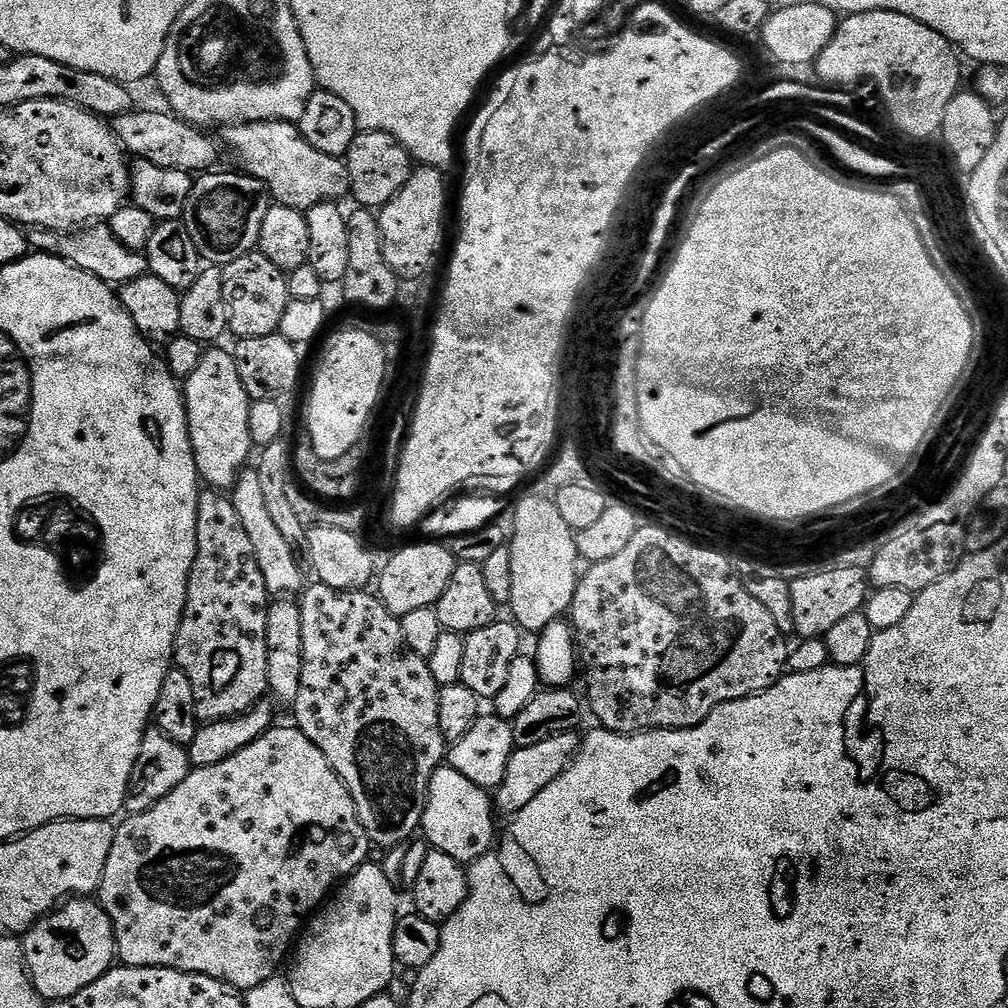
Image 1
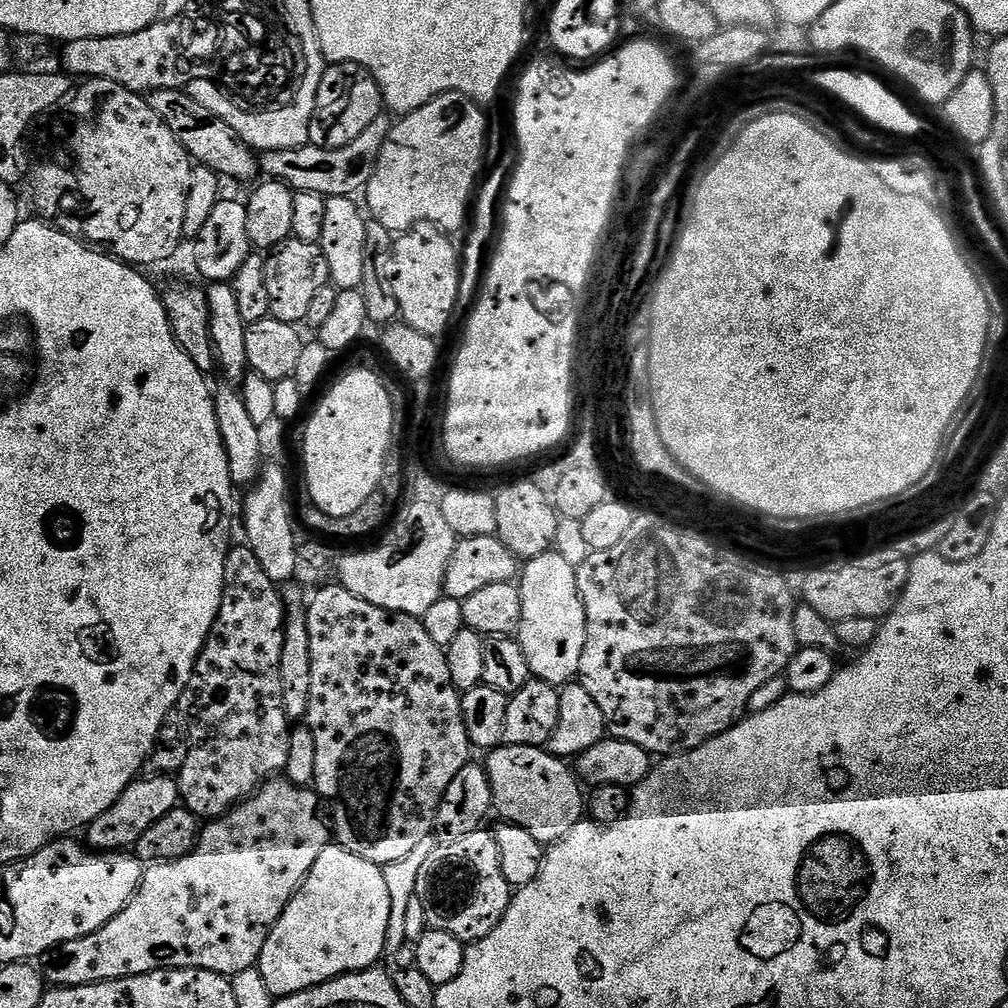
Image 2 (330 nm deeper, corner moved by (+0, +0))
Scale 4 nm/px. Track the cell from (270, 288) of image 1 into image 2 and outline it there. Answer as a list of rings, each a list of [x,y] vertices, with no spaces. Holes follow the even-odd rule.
[[[289,238],[279,248],[269,251],[264,261],[266,291],[270,298],[270,314],[278,322],[299,325],[306,321],[310,301],[317,296],[322,286],[330,283],[326,254],[322,254],[319,243]]]

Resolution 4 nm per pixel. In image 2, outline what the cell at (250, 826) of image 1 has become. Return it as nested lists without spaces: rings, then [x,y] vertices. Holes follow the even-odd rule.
[[[287,778],[267,780],[247,800],[240,801],[224,816],[217,816],[215,820],[207,821],[199,829],[196,845],[191,852],[187,852],[185,856],[177,860],[157,860],[149,863],[144,869],[144,877],[134,898],[130,898],[126,910],[122,910],[122,914],[118,914],[118,918],[106,922],[106,926],[102,926],[102,930],[98,930],[94,934],[86,934],[74,942],[61,944],[59,948],[45,952],[43,956],[39,957],[40,975],[49,985],[58,988],[73,988],[107,980],[121,980],[127,976],[141,976],[147,972],[158,972],[162,968],[197,968],[231,978],[242,970],[257,967],[260,963],[262,946],[266,946],[266,938],[270,934],[270,930],[276,925],[278,918],[282,918],[282,910],[286,910],[290,898],[294,898],[294,894],[300,888],[306,874],[310,874],[310,866],[314,866],[314,862],[318,862],[318,854],[322,854],[322,850],[326,850],[326,846],[330,843],[330,824],[325,813],[324,816],[320,813],[320,804],[322,805],[321,797],[311,787],[295,784]]]

